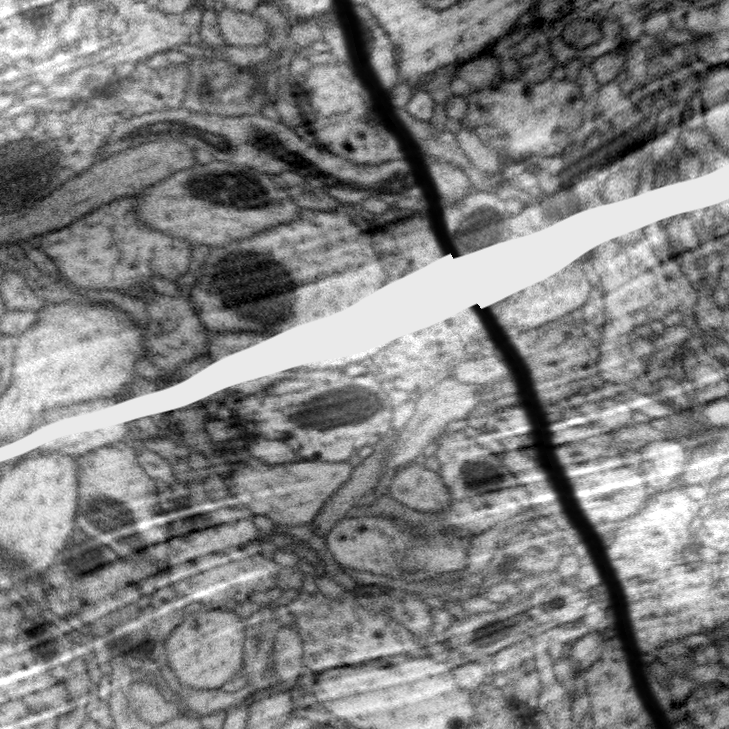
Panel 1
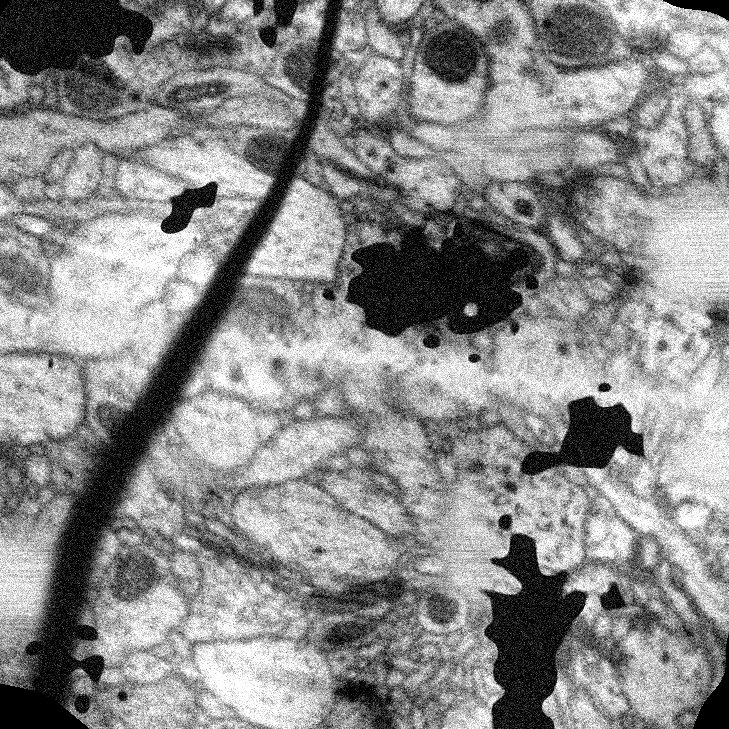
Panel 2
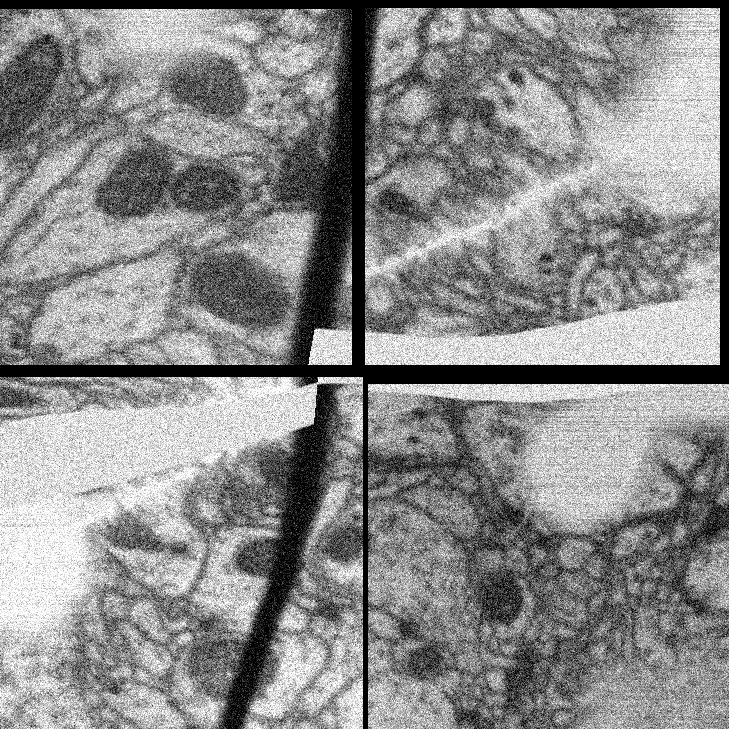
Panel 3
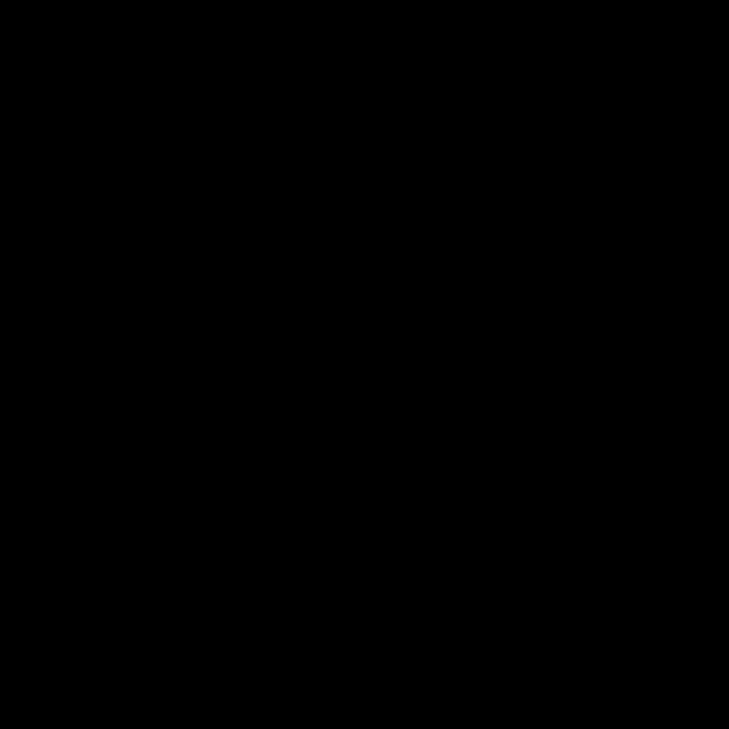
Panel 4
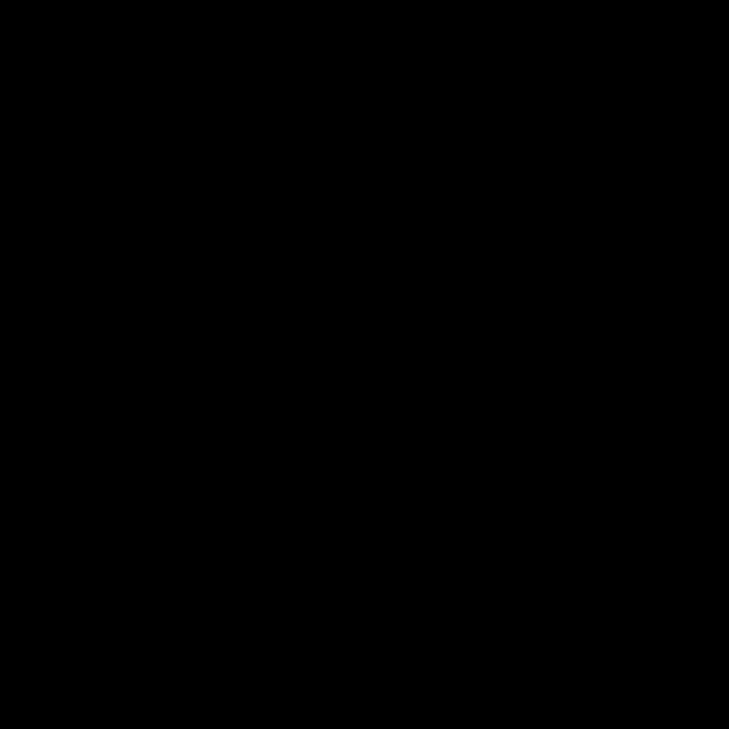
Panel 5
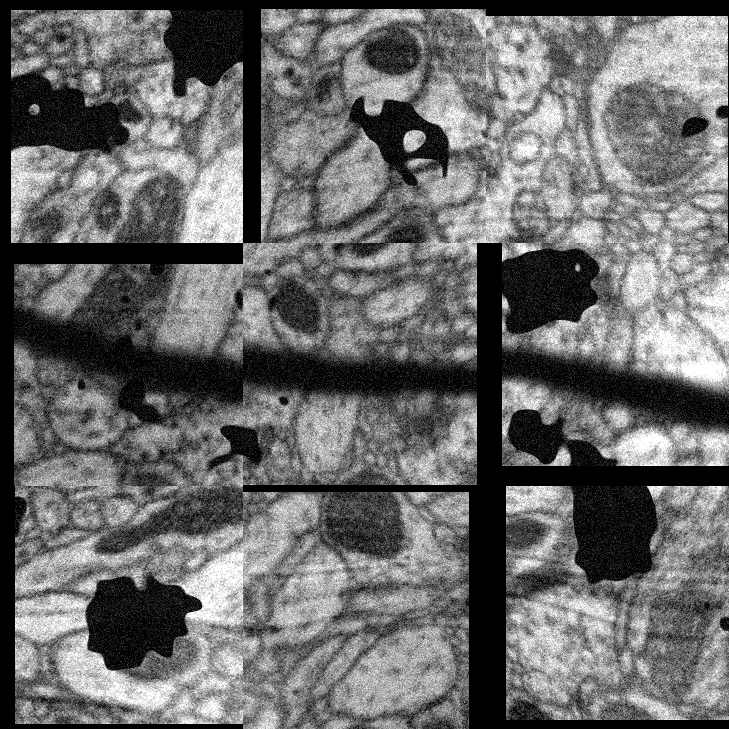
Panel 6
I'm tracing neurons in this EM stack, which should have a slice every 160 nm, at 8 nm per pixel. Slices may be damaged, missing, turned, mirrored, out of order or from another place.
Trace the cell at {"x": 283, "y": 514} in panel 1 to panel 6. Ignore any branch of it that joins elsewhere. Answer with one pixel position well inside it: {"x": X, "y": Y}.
{"x": 324, "y": 435}

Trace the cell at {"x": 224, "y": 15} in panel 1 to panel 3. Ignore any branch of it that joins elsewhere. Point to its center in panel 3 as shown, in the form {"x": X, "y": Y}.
{"x": 283, "y": 57}

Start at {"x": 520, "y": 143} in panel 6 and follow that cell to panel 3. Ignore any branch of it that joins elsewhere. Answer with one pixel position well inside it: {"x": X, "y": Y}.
{"x": 640, "y": 195}

